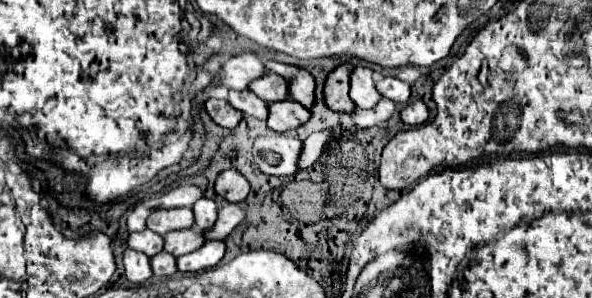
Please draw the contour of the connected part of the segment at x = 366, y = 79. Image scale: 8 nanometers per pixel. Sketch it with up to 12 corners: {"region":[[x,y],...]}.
{"region":[[355,67],[351,73],[351,99],[369,109],[379,103],[373,71]]}

